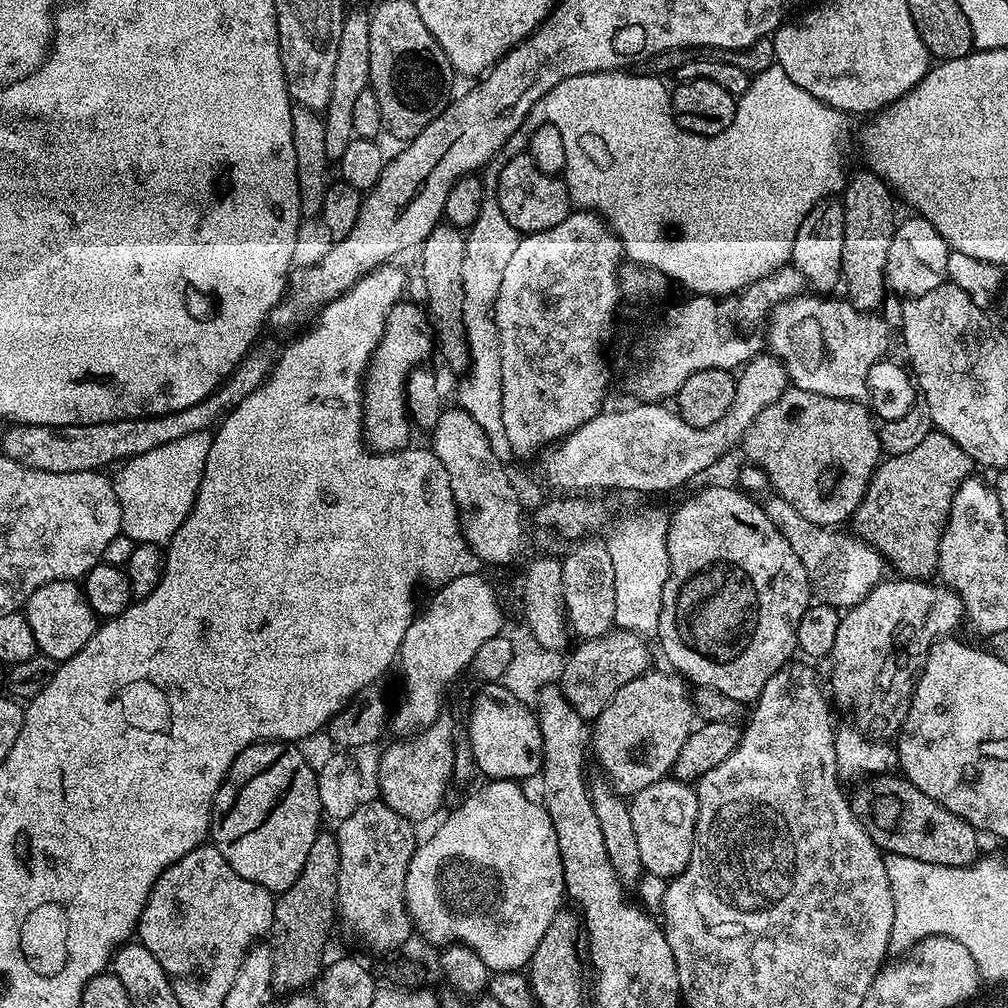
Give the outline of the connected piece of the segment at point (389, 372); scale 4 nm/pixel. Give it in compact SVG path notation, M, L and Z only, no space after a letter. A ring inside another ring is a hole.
M401 302L396 304L394 310L383 321L382 331L379 333L380 347L372 356L370 365L370 376L373 380L366 384L362 392L362 403L364 406L364 426L370 426L366 434L374 434L388 438L388 446L382 446L381 452L395 452L409 443L408 435L414 431L410 423L408 398L400 400L400 384L408 386L408 376L414 368L423 365L420 352L424 352L424 320L426 312L423 307L416 304ZM384 328L384 332L383 332ZM396 438L396 440L392 440Z

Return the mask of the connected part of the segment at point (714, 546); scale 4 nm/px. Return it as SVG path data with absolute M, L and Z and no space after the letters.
M737 487L734 488L704 488L697 496L689 498L685 504L676 508L668 528L666 524L666 539L668 541L668 577L662 586L662 614L658 622L658 630L655 635L660 639L660 648L664 651L666 659L672 663L671 671L679 674L685 681L698 684L701 689L713 688L730 698L734 698L740 705L751 705L762 694L762 686L774 675L777 670L784 667L797 655L796 626L802 614L810 606L810 581L808 572L802 566L798 554L794 554L794 546L782 538L778 526L770 522L770 518L764 513L763 507L755 504L751 495L745 494Z

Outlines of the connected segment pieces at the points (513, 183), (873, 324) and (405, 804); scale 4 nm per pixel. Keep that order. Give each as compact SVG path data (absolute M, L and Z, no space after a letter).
M528 154L505 162L496 180L494 199L502 214L506 214L506 222L521 234L550 230L570 214L568 190L563 179L540 172Z
M813 297L810 300L794 298L785 301L771 313L767 321L767 351L786 365L789 381L795 387L830 398L863 401L867 397L867 374L870 368L887 353L884 351L888 348L888 324L882 317L876 316L880 314L860 312L847 299Z
M447 714L441 715L437 720L433 722L433 724L429 724L427 728L420 730L415 733L411 738L404 738L401 744L392 744L388 749L385 750L384 753L380 756L380 765L376 768L376 780L380 783L380 792L382 795L383 803L389 804L394 811L402 814L407 817L408 820L413 822L419 822L423 816L432 816L436 811L440 808L440 803L444 800L444 795L448 792L448 783L452 780L452 771L456 768L456 732L452 729L452 720Z

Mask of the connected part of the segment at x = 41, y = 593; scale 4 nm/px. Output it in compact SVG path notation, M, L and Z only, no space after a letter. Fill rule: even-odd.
M52 580L34 594L30 594L27 604L22 609L25 618L34 630L36 647L43 655L54 658L57 662L69 660L96 633L98 617L84 597L83 587L71 580Z

